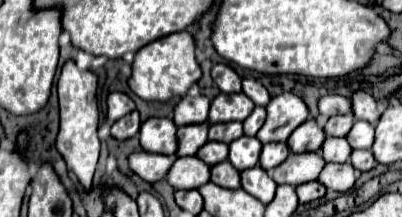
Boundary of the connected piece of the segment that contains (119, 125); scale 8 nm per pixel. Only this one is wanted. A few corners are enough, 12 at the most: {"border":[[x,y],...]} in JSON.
{"border":[[132,111],[112,125],[112,137],[124,141],[140,129]]}

